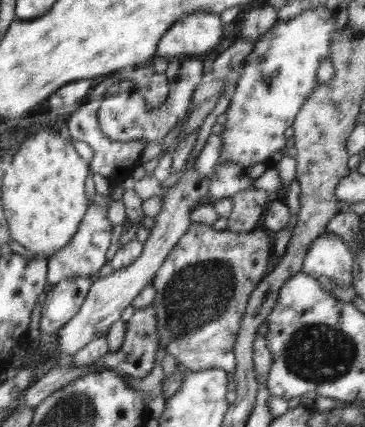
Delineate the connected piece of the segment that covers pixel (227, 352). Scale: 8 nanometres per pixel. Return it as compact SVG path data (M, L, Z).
M191 223L188 231L182 235L153 277L152 284L156 288L156 295L151 304L156 310L154 318L158 328L158 348L165 348L175 357L179 365L186 366L196 373L208 369L234 371L236 368L234 346L240 331L240 322L244 318L250 294L262 281L271 265L274 238L271 230L236 233L229 231L228 228L216 231L205 223Z

